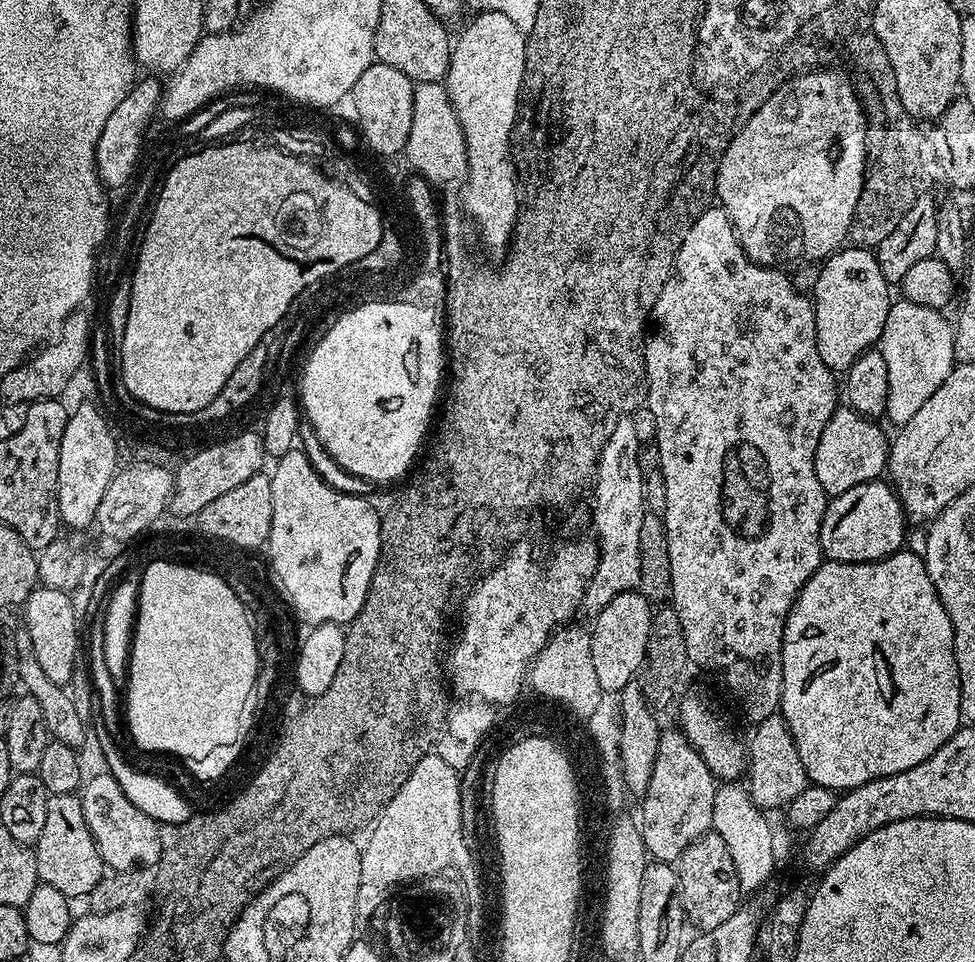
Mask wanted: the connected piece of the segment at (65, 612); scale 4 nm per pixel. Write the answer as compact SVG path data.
M37 586L22 605L22 611L24 611L22 628L29 632L30 639L34 642L35 657L38 658L42 671L46 673L46 678L50 678L50 682L61 686L68 686L71 682L72 675L76 672L76 655L79 652L81 655L82 652L82 624L78 619L78 608L72 605L71 598L72 596L62 589Z

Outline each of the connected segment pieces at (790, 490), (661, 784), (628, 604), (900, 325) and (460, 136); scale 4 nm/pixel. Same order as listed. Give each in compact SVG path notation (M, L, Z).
M709 206L704 209L704 213L690 226L686 238L676 255L676 263L667 282L662 286L662 294L658 294L656 304L652 307L650 313L651 328L650 335L647 337L645 350L645 364L648 371L648 394L646 408L649 413L656 419L656 437L654 443L660 452L660 464L662 478L667 481L666 510L665 510L665 534L669 542L670 556L670 578L672 579L671 589L671 607L676 609L679 622L682 626L682 634L685 635L686 654L689 655L689 662L693 669L709 672L712 676L717 676L722 683L728 687L728 692L734 699L740 703L740 712L749 720L749 725L755 726L760 724L766 718L777 715L780 698L782 696L782 662L780 661L780 647L784 637L784 623L788 617L788 612L792 609L792 604L796 601L796 595L802 590L802 586L818 570L822 563L822 553L820 551L820 527L824 511L828 508L830 499L828 493L822 490L822 482L818 482L818 474L814 474L814 454L818 450L818 438L822 438L822 430L826 430L826 422L834 414L838 407L836 400L836 388L838 392L838 380L832 369L822 362L822 354L818 354L818 338L816 337L816 319L812 309L812 301L807 295L804 296L798 289L792 285L790 277L779 267L765 268L763 264L756 263L744 253L744 248L740 244L740 239L736 236L736 227L731 224L731 220L724 209L719 206Z
M661 731L658 742L658 754L654 758L654 770L650 770L650 782L642 797L644 805L640 808L638 827L644 840L644 851L656 862L679 861L688 847L702 834L709 832L714 814L714 794L718 787L717 777L706 766L706 762L698 754L698 750L684 737L683 731Z
M639 590L623 592L618 594L618 598L610 598L601 612L595 613L596 620L590 627L592 638L592 650L594 660L594 671L598 674L598 686L604 694L618 694L630 683L637 679L638 673L645 665L645 656L647 654L647 639L650 635L650 626L653 616L653 605L648 602L643 593Z
M903 298L897 299L886 314L886 326L880 335L878 350L882 358L886 358L886 374L890 374L884 411L886 420L893 426L910 422L926 398L946 382L957 363L954 328L944 315L941 309L918 306Z
M436 81L416 84L413 92L414 118L411 120L410 137L404 151L405 158L429 183L459 181L467 173L468 155L465 153L464 132L449 101L447 89Z

